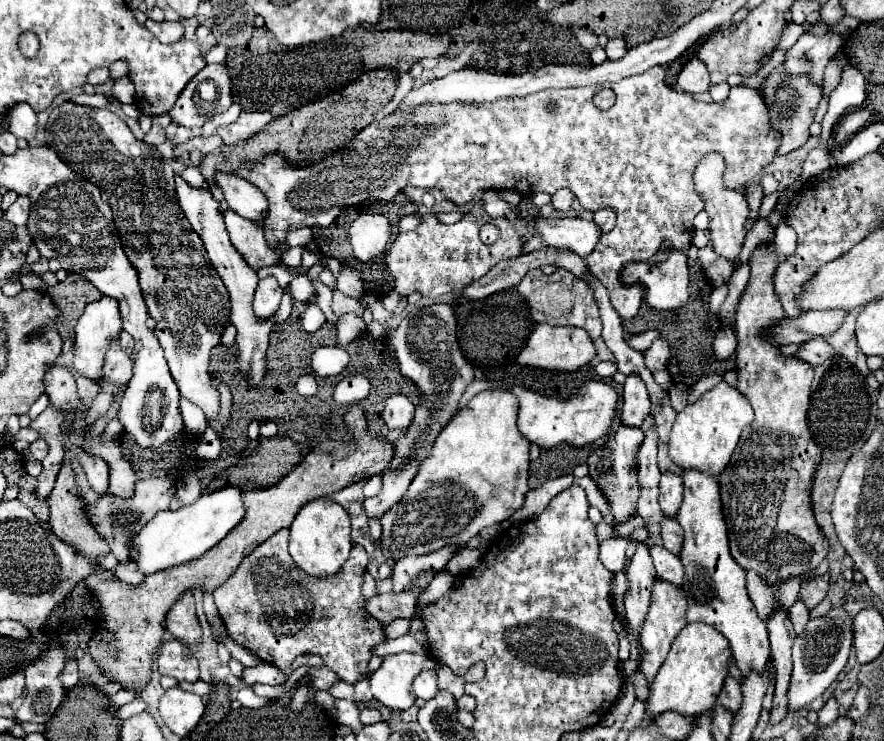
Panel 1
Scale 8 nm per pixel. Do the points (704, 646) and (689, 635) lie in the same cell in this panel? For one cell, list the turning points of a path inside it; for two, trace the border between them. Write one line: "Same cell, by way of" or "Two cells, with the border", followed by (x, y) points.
Same cell, by way of (697, 643)

